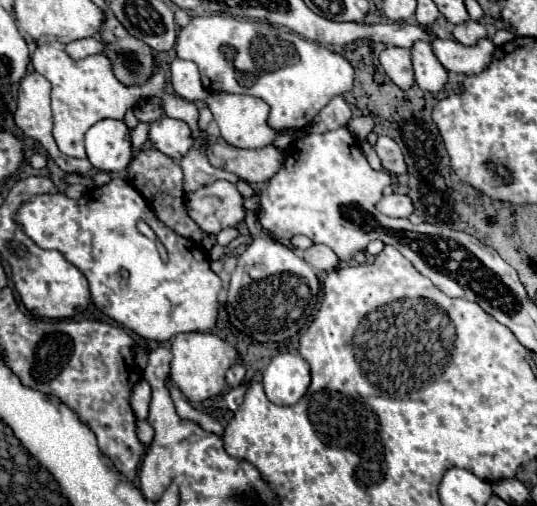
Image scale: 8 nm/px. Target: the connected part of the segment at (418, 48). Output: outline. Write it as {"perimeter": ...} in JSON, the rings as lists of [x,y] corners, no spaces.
{"perimeter":[[[417,40],[409,50],[411,50],[411,60],[413,60],[413,70],[415,70],[415,82],[419,84],[419,88],[429,90],[429,92],[443,90],[447,82],[447,70],[435,58],[431,44]]]}

